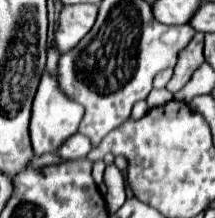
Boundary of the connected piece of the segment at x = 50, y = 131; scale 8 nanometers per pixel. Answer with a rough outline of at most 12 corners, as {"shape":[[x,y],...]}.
{"shape":[[43,72],[29,126],[35,156],[77,132],[83,106]]}

